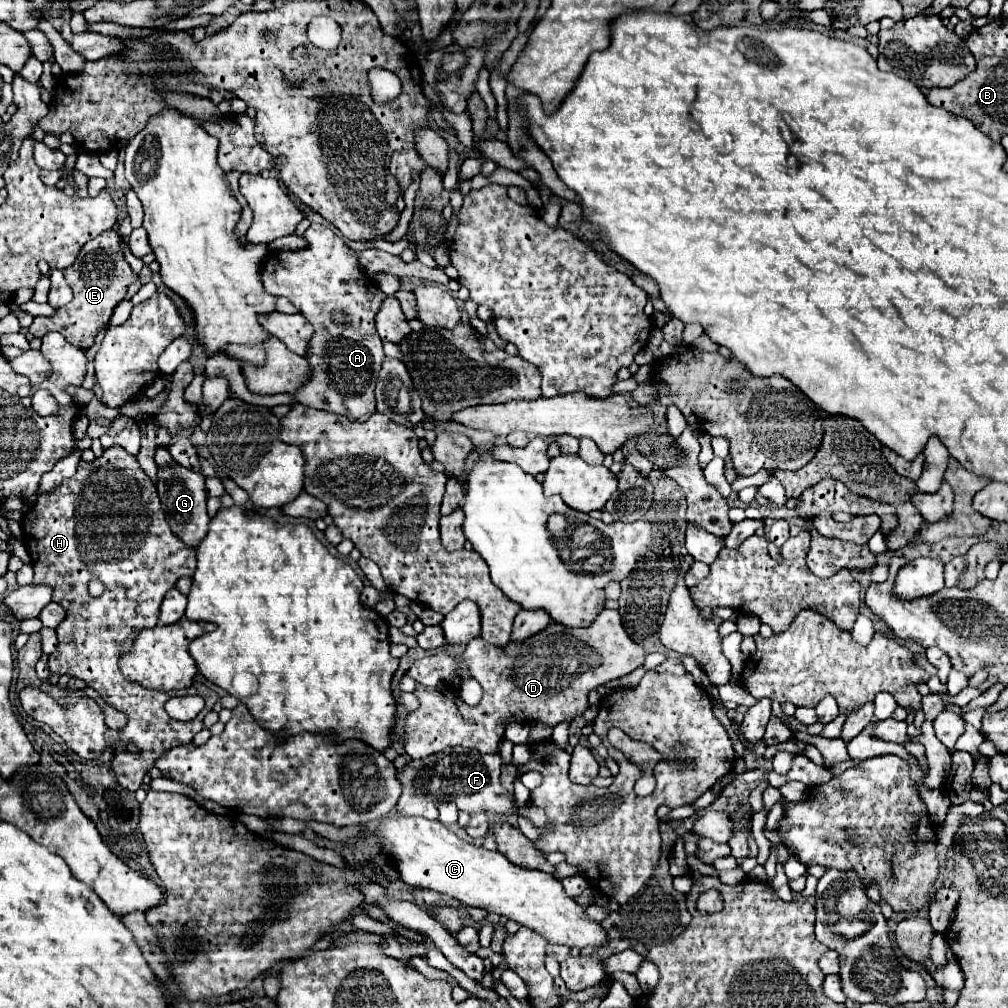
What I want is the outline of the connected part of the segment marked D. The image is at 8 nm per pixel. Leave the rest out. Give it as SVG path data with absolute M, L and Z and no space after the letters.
M604 609L594 625L586 629L550 623L526 643L514 643L506 649L498 649L482 637L476 637L468 643L462 659L468 671L478 675L478 683L484 691L482 701L478 707L468 707L450 685L418 685L414 695L420 699L420 709L408 715L406 737L402 741L412 759L424 759L452 745L498 753L508 717L518 721L542 721L552 727L562 721L572 721L586 711L588 693L592 689L642 667L646 651L628 637L620 613Z

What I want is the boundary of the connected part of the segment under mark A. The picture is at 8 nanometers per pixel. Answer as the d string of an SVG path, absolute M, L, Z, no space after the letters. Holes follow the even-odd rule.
M312 223L304 233L304 239L308 241L306 249L276 251L276 255L268 257L262 269L266 291L276 297L286 297L316 329L306 355L312 365L312 375L294 397L306 407L344 415L352 421L366 421L376 411L374 387L386 357L382 339L374 327L374 317L384 293L376 283L372 285L366 273L362 273L354 251L348 249L330 227ZM334 309L346 311L350 323L336 325L330 315Z

